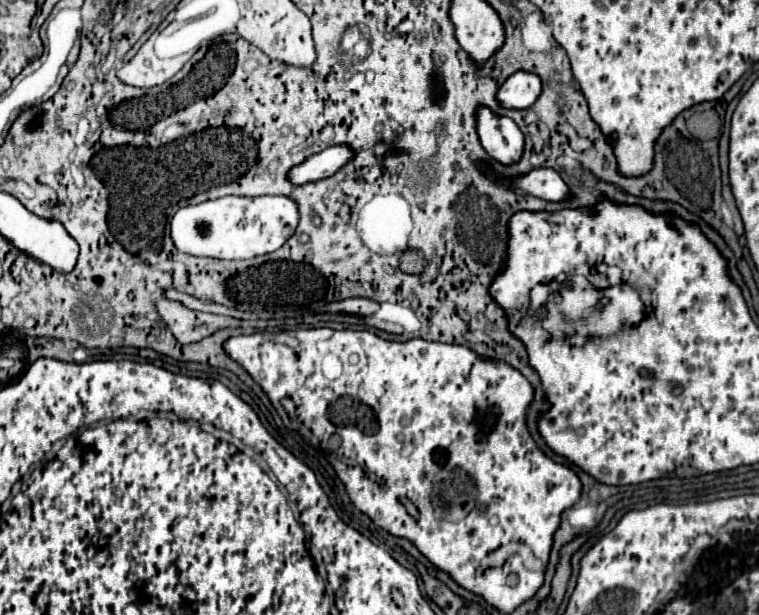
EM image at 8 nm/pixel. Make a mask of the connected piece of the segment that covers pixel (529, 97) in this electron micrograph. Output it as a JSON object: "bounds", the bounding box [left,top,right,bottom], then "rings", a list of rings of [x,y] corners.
{"bounds":[498,71,542,109],"rings":[[[516,71],[506,79],[506,83],[498,89],[500,105],[508,109],[528,109],[542,91],[540,77],[530,71]]]}

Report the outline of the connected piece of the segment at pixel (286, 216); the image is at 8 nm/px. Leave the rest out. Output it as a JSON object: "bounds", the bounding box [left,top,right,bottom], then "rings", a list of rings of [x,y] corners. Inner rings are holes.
{"bounds":[172,197,298,259],"rings":[[[222,197],[182,207],[172,219],[172,241],[178,251],[216,259],[252,259],[280,249],[298,227],[298,205],[292,197]]]}

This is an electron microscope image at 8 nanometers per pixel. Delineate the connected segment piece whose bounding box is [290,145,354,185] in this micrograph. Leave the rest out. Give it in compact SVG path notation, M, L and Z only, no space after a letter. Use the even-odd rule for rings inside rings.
M332 145L312 157L308 157L302 165L290 171L290 179L296 185L304 185L310 181L318 181L338 173L344 165L354 159L354 149L350 145Z

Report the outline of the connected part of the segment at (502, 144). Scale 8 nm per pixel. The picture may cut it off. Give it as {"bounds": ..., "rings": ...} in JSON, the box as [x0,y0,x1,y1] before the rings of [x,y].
{"bounds":[476,105,524,165],"rings":[[[486,105],[476,111],[476,129],[482,147],[496,161],[510,165],[516,163],[524,149],[524,135],[510,117],[496,115]]]}

